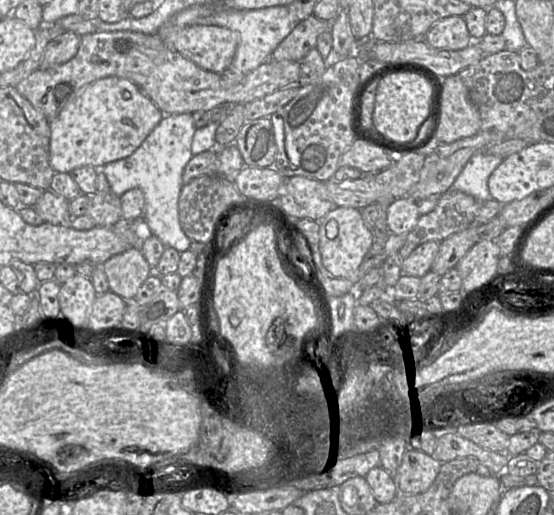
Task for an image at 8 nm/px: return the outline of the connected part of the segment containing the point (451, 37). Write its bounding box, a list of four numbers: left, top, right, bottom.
[424,16,471,50]

